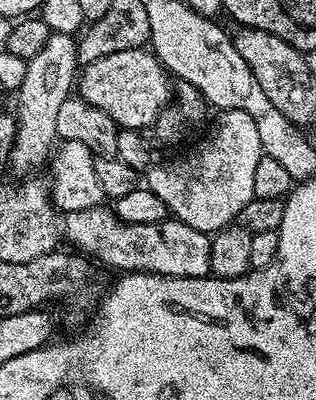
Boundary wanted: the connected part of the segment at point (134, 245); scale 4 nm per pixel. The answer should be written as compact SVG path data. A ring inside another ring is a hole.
M102 205L83 209L82 211L70 211L64 216L63 231L66 236L73 238L73 243L78 252L86 256L98 255L109 267L114 267L117 273L130 271L150 271L153 275L170 275L171 277L183 277L184 279L204 279L211 272L211 238L208 234L191 225L182 223L179 219L166 217L157 223L125 223L117 217L116 210L107 209Z

